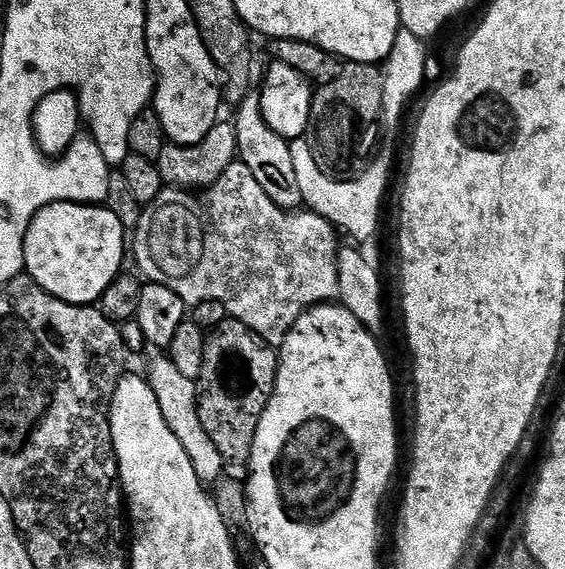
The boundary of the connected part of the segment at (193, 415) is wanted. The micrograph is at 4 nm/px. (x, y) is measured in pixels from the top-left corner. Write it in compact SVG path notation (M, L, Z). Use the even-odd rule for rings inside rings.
M168 357L157 359L147 370L147 378L151 389L155 393L155 398L159 400L159 409L163 409L163 421L167 421L167 426L175 437L179 437L179 445L183 445L183 450L187 452L187 457L191 457L191 465L195 465L195 473L206 485L212 485L218 478L222 478L225 470L225 462L215 449L215 441L207 437L207 429L203 429L203 421L199 421L199 409L197 408L197 384L194 380L183 377L179 369L175 369L173 360Z

